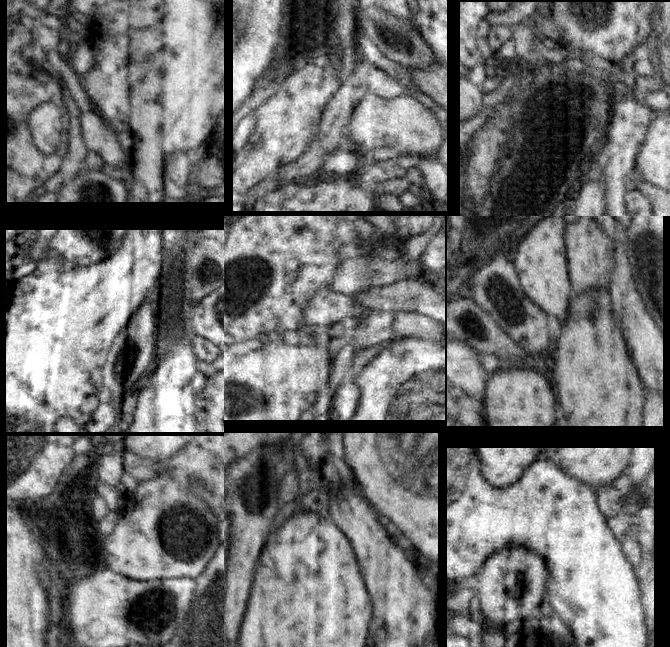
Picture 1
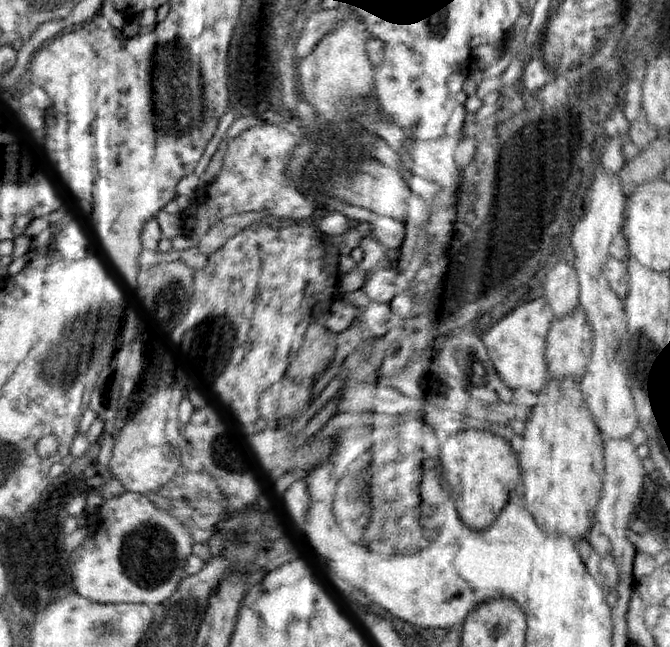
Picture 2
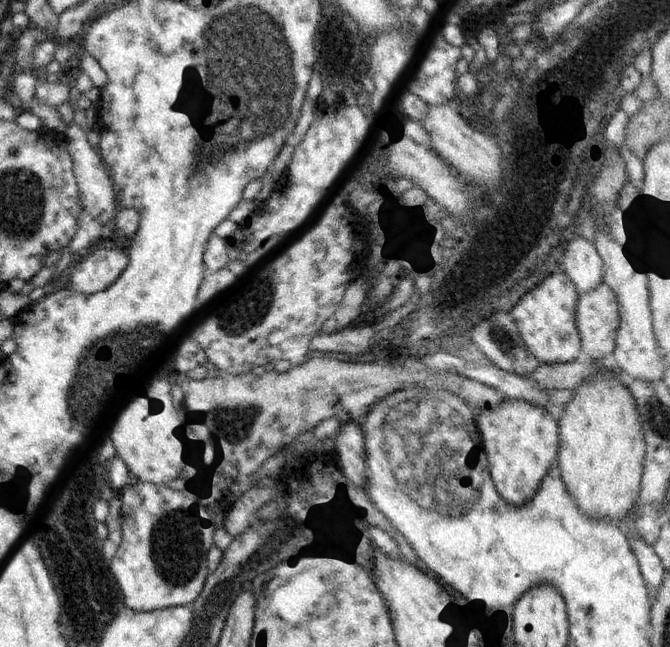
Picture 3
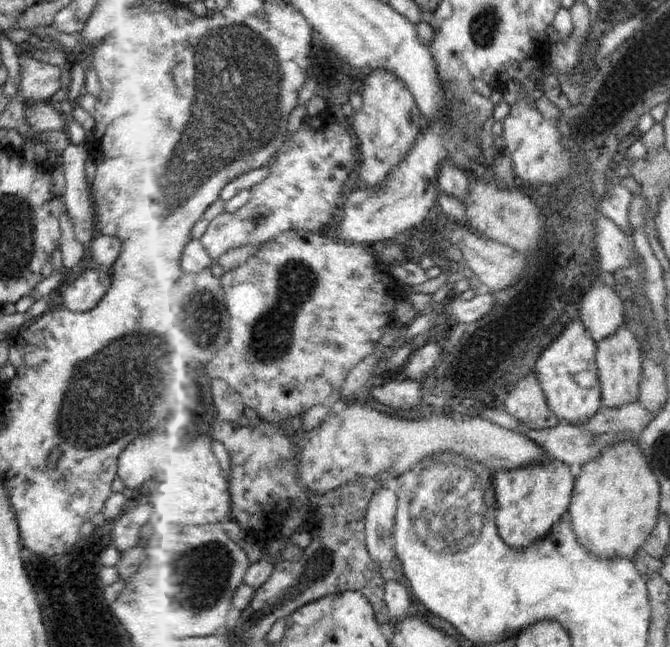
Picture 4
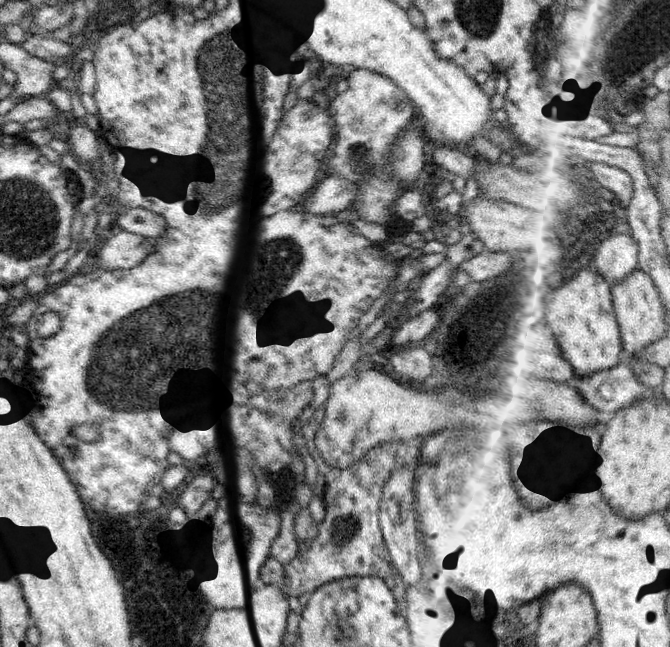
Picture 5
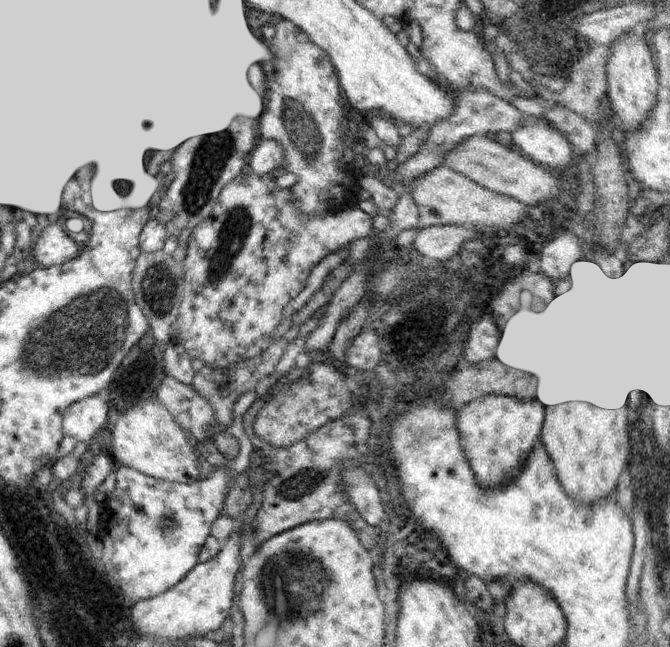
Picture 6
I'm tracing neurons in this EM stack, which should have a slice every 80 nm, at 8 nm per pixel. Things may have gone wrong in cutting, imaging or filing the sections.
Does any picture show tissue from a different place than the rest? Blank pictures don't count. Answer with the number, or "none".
none

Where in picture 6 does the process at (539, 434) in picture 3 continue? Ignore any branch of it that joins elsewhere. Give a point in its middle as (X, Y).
(498, 435)

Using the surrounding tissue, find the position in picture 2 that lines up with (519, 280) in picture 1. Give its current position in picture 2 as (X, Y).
(488, 345)

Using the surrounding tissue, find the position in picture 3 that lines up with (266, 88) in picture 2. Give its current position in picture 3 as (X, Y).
(344, 71)

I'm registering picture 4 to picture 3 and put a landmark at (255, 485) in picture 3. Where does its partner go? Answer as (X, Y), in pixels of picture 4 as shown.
(290, 529)

